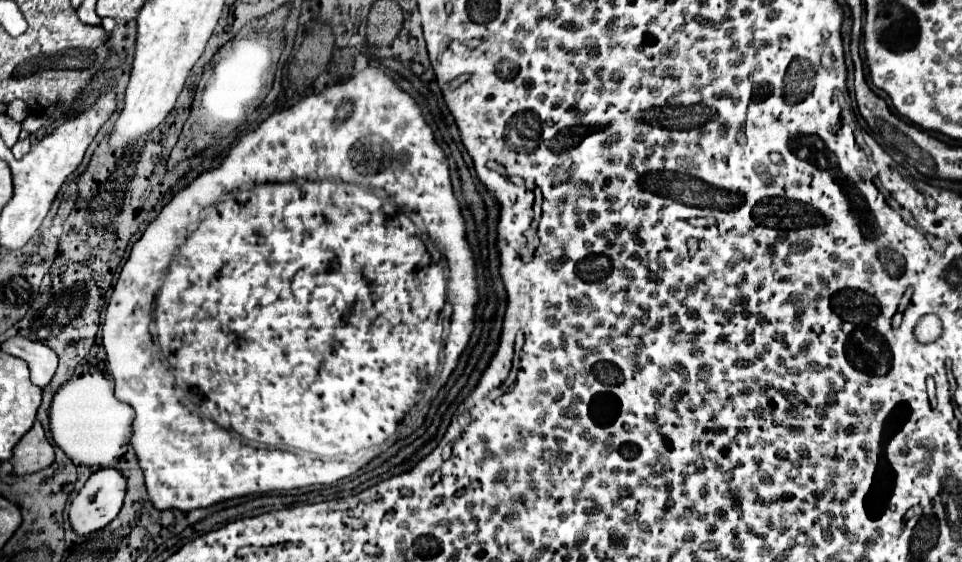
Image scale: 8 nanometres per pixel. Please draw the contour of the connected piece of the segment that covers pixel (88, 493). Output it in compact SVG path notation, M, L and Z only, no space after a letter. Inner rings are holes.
M106 467L106 469L92 473L90 479L86 481L86 485L80 489L80 493L76 495L76 499L70 505L72 529L80 535L88 535L88 533L94 533L94 531L106 527L118 515L126 489L128 489L128 479L122 475L120 469Z

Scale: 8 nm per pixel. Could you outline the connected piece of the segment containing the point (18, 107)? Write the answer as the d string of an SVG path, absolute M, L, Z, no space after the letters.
M12 101L12 103L8 105L6 115L10 115L14 121L18 121L18 123L20 123L20 121L28 115L28 107L26 107L26 103L24 103L24 101Z

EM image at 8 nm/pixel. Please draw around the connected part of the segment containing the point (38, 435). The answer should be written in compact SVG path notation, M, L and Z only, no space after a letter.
M36 421L34 427L18 441L10 459L14 475L28 475L48 467L54 461L54 449L48 443L42 425Z

